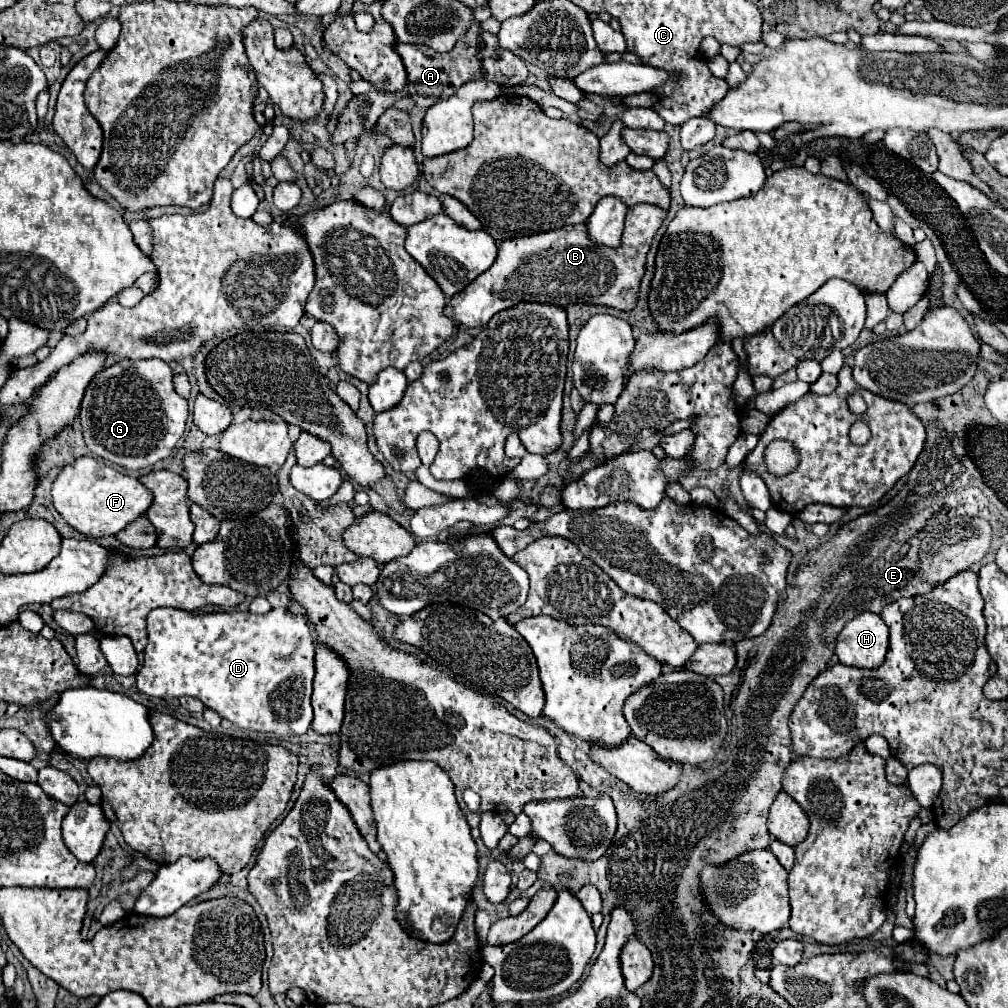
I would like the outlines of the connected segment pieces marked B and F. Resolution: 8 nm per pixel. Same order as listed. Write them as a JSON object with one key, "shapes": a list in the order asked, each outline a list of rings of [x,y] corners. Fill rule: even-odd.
{"shapes":[[[[650,203],[634,205],[632,209],[628,209],[624,235],[618,247],[604,247],[604,245],[594,243],[588,237],[586,223],[562,225],[562,229],[534,233],[528,237],[506,239],[498,247],[498,257],[494,265],[486,273],[482,273],[474,283],[470,283],[464,291],[448,299],[446,315],[466,327],[484,327],[498,311],[510,309],[522,301],[530,301],[530,303],[536,301],[536,303],[546,303],[546,305],[556,305],[556,307],[568,307],[572,303],[586,303],[586,305],[604,305],[604,307],[612,307],[618,311],[632,311],[638,301],[640,281],[646,273],[646,255],[650,251],[652,237],[660,229],[666,215],[668,211],[660,209],[658,205],[650,205]]],[[[78,457],[72,465],[66,465],[52,485],[52,503],[56,511],[68,525],[88,537],[116,535],[138,515],[144,515],[152,499],[150,491],[136,477],[124,475],[94,457]]]]}

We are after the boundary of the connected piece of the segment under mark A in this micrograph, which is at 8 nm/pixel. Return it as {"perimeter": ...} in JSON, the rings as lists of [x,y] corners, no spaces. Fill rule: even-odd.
{"perimeter":[[[474,21],[466,35],[454,45],[448,53],[438,53],[424,45],[408,45],[408,43],[396,43],[394,51],[404,61],[406,73],[408,73],[408,95],[416,101],[418,107],[432,107],[438,101],[444,101],[450,97],[460,85],[472,79],[488,79],[498,85],[520,85],[524,83],[528,69],[524,61],[514,55],[508,49],[502,49],[498,45],[498,37],[492,33],[486,33],[480,29],[480,23]]]}

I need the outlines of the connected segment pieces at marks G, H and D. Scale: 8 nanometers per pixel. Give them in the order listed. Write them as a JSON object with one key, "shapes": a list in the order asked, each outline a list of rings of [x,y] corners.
{"shapes":[[[[120,359],[86,387],[80,425],[86,447],[118,467],[144,469],[168,457],[184,433],[188,401],[174,391],[172,369],[162,359]]],[[[860,613],[844,625],[834,653],[840,663],[858,669],[876,669],[888,651],[888,627],[876,613]]],[[[154,609],[148,615],[148,645],[144,649],[144,663],[136,673],[138,689],[150,697],[196,697],[200,699],[208,709],[214,709],[222,719],[228,719],[230,723],[252,729],[252,731],[266,731],[274,733],[278,737],[294,737],[304,735],[310,729],[312,723],[312,707],[310,707],[310,695],[312,695],[312,679],[314,679],[314,641],[310,635],[308,619],[302,613],[292,613],[288,609],[270,609],[264,615],[254,613],[190,613],[190,611],[178,611],[178,609]]]]}

